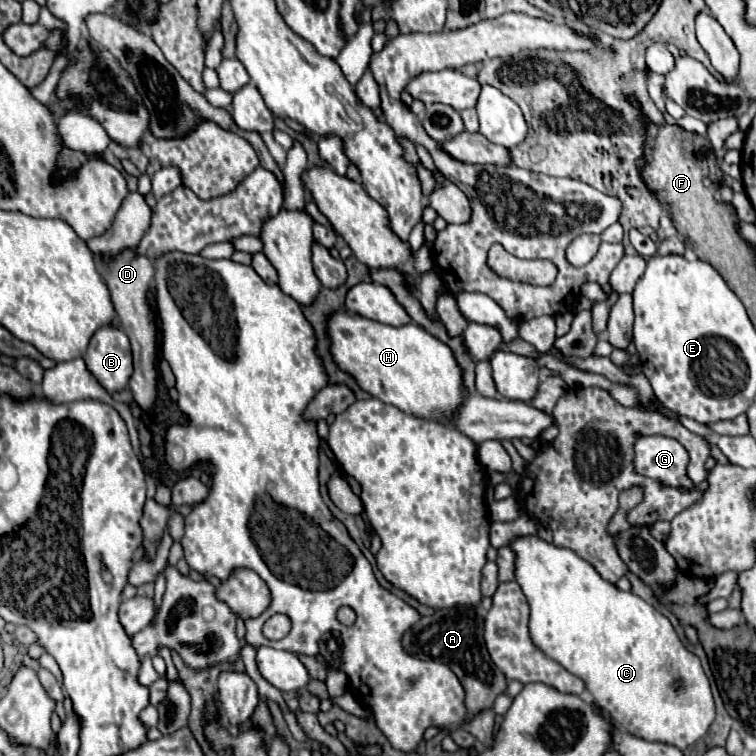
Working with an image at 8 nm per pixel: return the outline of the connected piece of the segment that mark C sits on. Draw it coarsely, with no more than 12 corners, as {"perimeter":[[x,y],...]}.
{"perimeter":[[520,537],[530,639],[630,735],[716,717],[668,617]]}

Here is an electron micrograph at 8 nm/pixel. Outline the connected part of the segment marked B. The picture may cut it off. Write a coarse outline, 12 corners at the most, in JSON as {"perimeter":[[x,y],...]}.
{"perimeter":[[98,329],[84,363],[110,395],[132,375],[126,333]]}

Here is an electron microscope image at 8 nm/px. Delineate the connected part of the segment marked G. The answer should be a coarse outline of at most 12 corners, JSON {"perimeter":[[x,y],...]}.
{"perimeter":[[638,435],[634,473],[662,487],[696,489],[688,451],[664,435]]}

